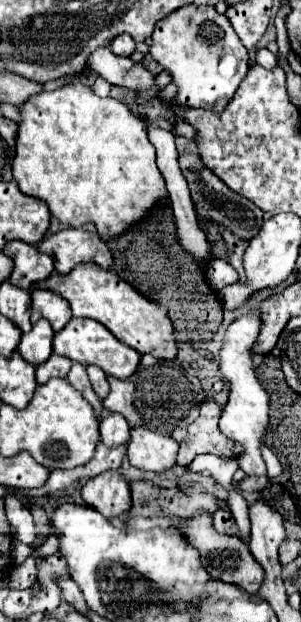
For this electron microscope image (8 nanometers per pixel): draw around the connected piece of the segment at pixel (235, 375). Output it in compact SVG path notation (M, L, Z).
M247 314L247 316L241 316L239 320L235 320L225 334L223 348L221 348L219 358L217 358L217 364L219 364L223 378L227 378L231 382L231 396L229 396L227 406L223 408L219 428L225 432L225 436L243 444L245 452L243 452L243 456L239 456L237 462L239 462L239 468L249 476L265 474L265 460L261 456L259 444L263 442L265 428L269 422L269 396L263 390L263 386L259 384L259 380L255 378L253 356L251 356L251 344L257 340L259 324L261 324L259 314Z

